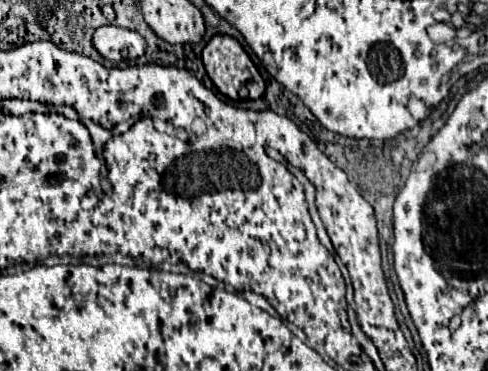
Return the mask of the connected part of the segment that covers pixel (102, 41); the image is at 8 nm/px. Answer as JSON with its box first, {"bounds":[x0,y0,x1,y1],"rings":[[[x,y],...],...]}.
{"bounds":[93,24,145,62],"rings":[[[111,24],[95,30],[93,46],[99,50],[103,58],[111,62],[121,62],[125,58],[139,58],[145,52],[145,40],[139,32]]]}

